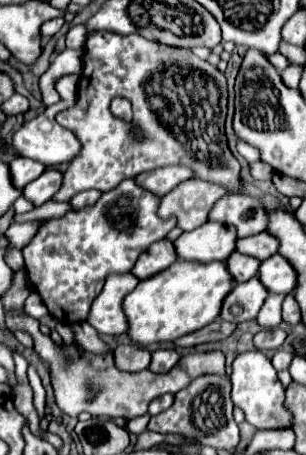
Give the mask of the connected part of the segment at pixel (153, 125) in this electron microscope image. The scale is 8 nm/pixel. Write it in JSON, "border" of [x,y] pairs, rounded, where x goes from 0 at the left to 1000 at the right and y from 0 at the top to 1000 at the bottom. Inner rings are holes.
{"border":[[[307,70],[307,79],[288,84],[275,97],[268,132],[275,149],[255,180],[255,224],[242,237],[209,242],[183,255],[183,268],[196,277],[248,295],[255,312],[268,316],[268,338],[229,356],[229,369],[209,378],[209,404],[183,422],[176,440],[216,444],[248,422],[294,413],[346,422],[379,404],[392,404],[392,396],[405,391],[431,391],[464,378],[562,360],[601,360],[627,369],[647,391],[739,409],[752,422],[784,422],[784,400],[778,400],[784,360],[745,330],[732,299],[739,224],[745,224],[739,167],[712,158],[706,145],[686,145],[673,132],[654,132],[621,110],[510,97],[471,88],[464,79],[392,79],[373,70]],[[386,211],[425,220],[438,242],[431,273],[379,259],[359,246],[359,224],[366,215]],[[431,277],[451,277],[464,286],[471,295],[464,312],[431,308],[425,299]]]}

